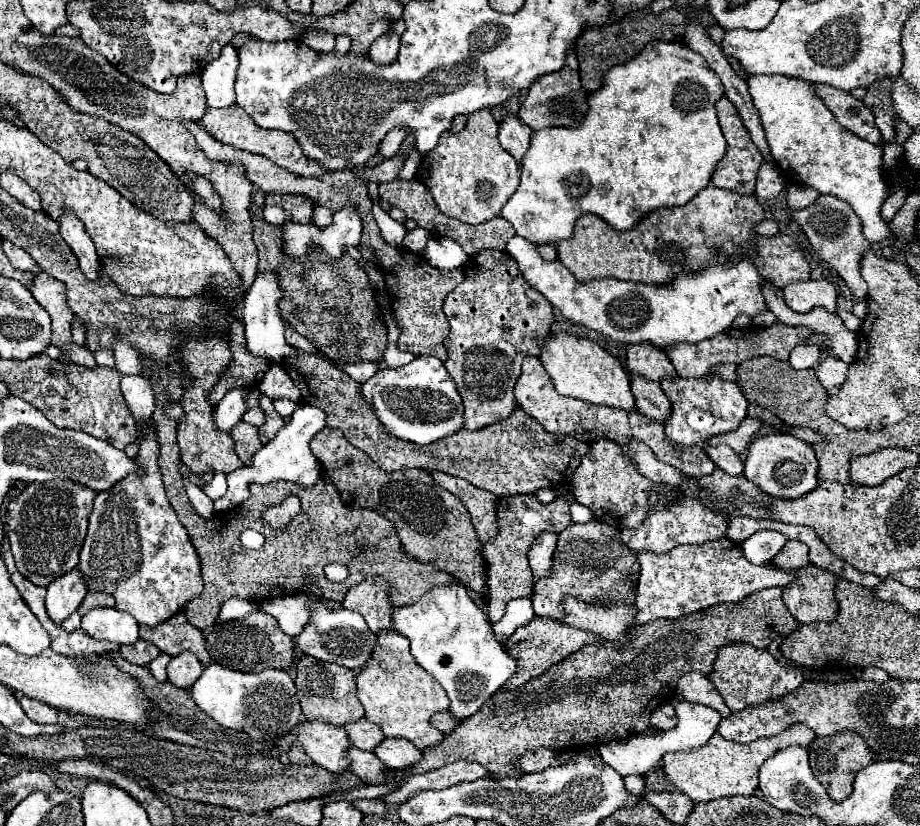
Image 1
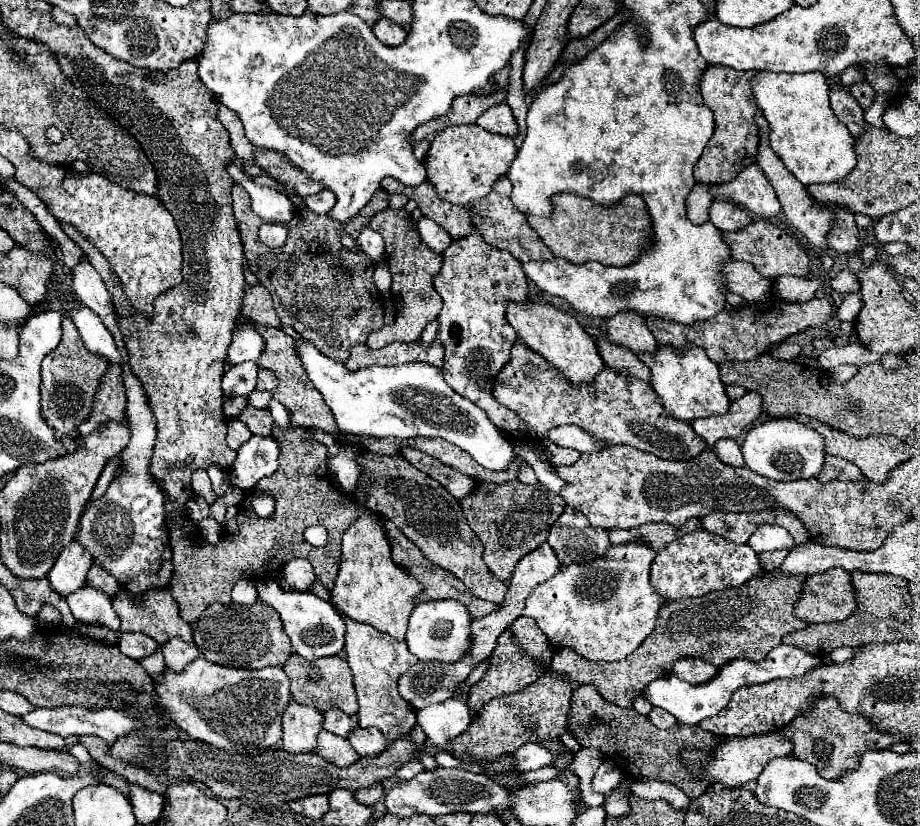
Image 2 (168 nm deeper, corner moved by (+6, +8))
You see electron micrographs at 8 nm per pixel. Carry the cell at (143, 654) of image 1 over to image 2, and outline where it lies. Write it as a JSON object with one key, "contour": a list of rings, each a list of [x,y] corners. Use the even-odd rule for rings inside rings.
{"contour":[[[125,632],[119,634],[119,650],[133,660],[143,660],[145,656],[153,654],[157,646],[159,644],[145,634],[125,634]]]}

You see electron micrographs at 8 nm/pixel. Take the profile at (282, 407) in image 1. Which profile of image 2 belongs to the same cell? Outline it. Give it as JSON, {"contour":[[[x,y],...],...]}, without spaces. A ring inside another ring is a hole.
{"contour":[[[253,390],[253,394],[249,394],[249,398],[247,398],[247,402],[253,404],[255,408],[267,408],[271,400],[273,400],[273,394],[269,390],[265,390],[265,392]]]}

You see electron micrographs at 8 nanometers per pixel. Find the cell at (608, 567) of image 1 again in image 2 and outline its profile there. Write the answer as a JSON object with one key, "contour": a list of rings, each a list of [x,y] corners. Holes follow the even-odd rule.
{"contour":[[[565,506],[559,520],[551,526],[547,542],[555,550],[561,568],[593,562],[595,558],[605,556],[611,548],[609,530],[591,526],[573,506]]]}

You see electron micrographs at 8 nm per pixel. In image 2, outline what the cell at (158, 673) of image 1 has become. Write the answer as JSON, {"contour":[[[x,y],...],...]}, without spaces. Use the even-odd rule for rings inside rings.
{"contour":[[[157,648],[151,656],[147,656],[147,658],[143,658],[141,660],[141,664],[143,664],[143,668],[155,678],[157,674],[161,674],[163,670],[165,670],[165,662],[163,662],[163,654],[161,654],[161,648]]]}

